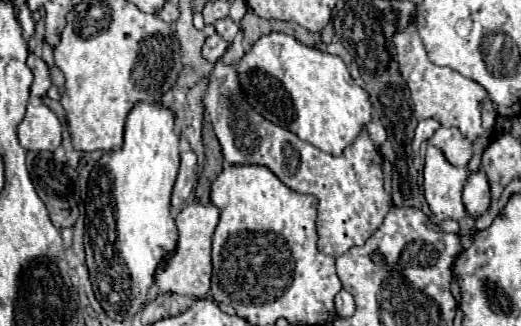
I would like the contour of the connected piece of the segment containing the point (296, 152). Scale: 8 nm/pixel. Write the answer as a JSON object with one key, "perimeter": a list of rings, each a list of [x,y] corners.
{"perimeter":[[[221,60],[211,72],[203,104],[221,142],[227,164],[265,164],[295,192],[315,194],[319,198],[317,232],[321,252],[339,258],[353,246],[363,246],[381,226],[393,204],[391,196],[383,190],[381,154],[367,130],[361,130],[357,140],[347,146],[343,154],[325,154],[323,150],[297,138],[287,128],[275,126],[263,116],[257,116],[257,112],[249,108],[247,100],[241,98],[235,66],[225,66]]]}

